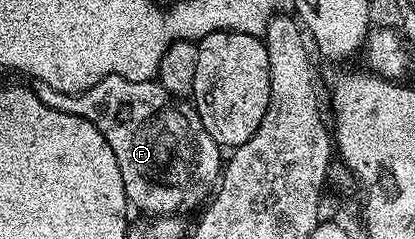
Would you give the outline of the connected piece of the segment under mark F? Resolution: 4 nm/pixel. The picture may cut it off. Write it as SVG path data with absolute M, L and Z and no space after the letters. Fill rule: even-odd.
M112 75L100 79L96 87L88 87L83 93L65 93L56 91L56 87L48 87L48 83L37 83L38 98L48 107L56 111L64 111L68 115L80 115L108 139L108 147L112 147L112 155L116 155L116 163L120 166L120 179L124 179L124 191L127 202L134 205L146 215L178 215L181 209L190 209L194 200L201 193L206 193L217 186L224 168L224 153L204 131L204 123L200 123L200 115L194 110L189 100L174 97L157 80L133 81L120 75Z

